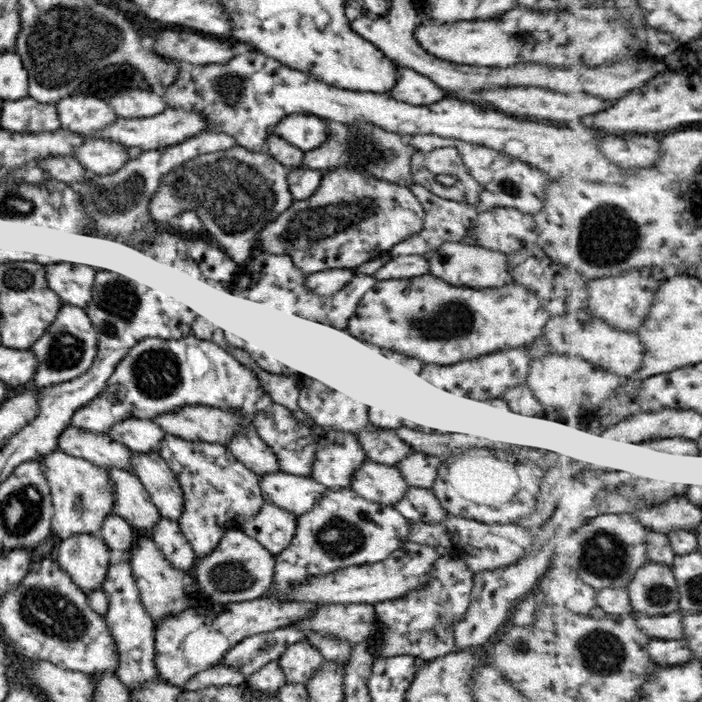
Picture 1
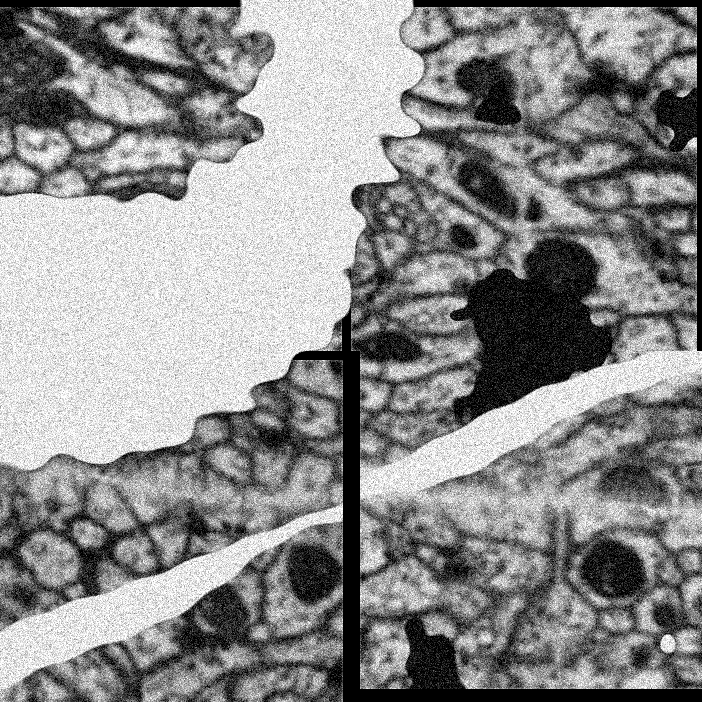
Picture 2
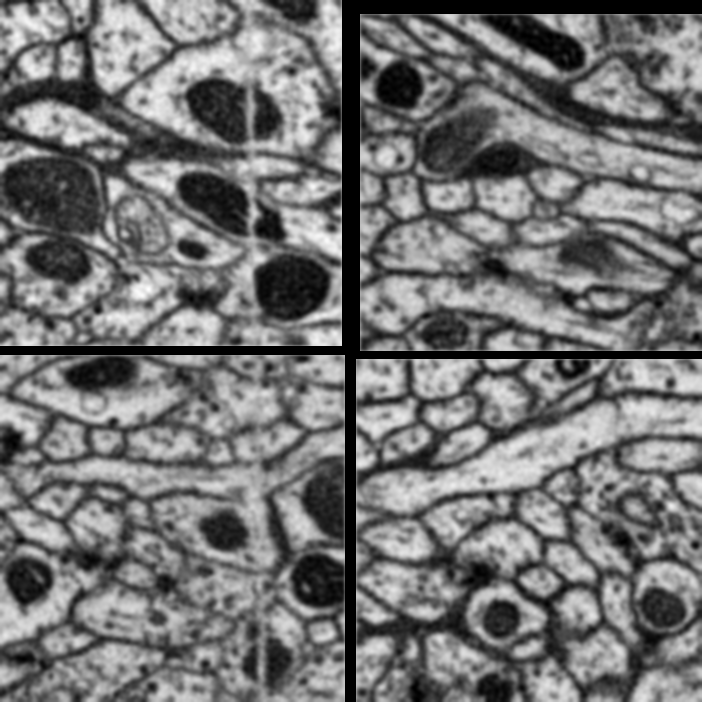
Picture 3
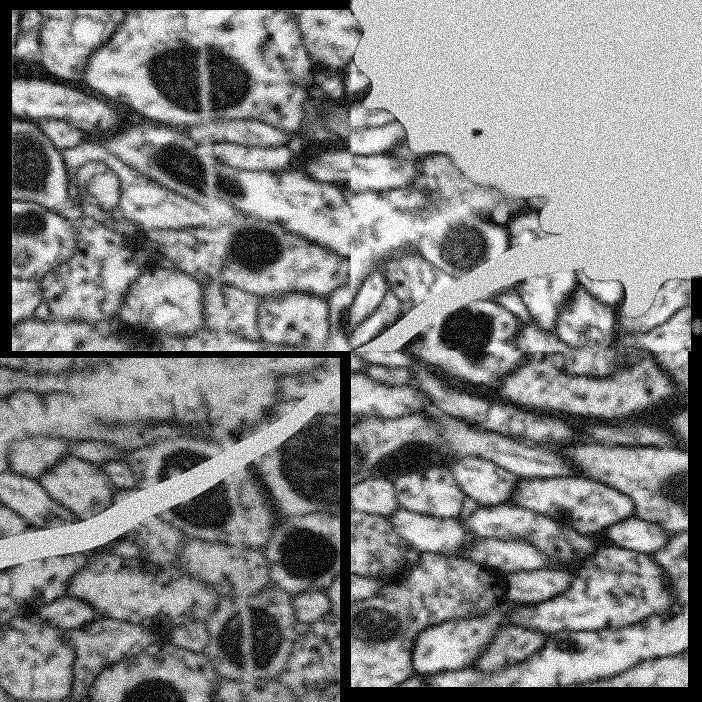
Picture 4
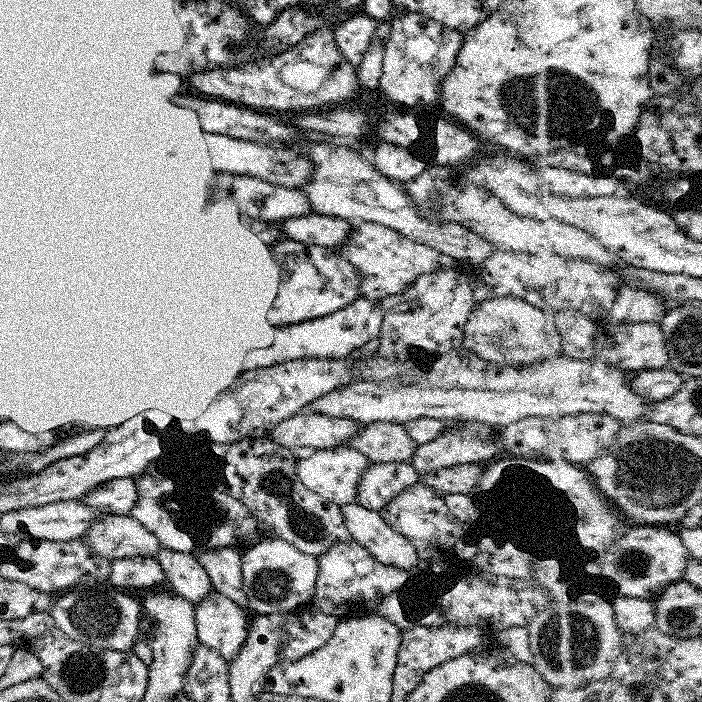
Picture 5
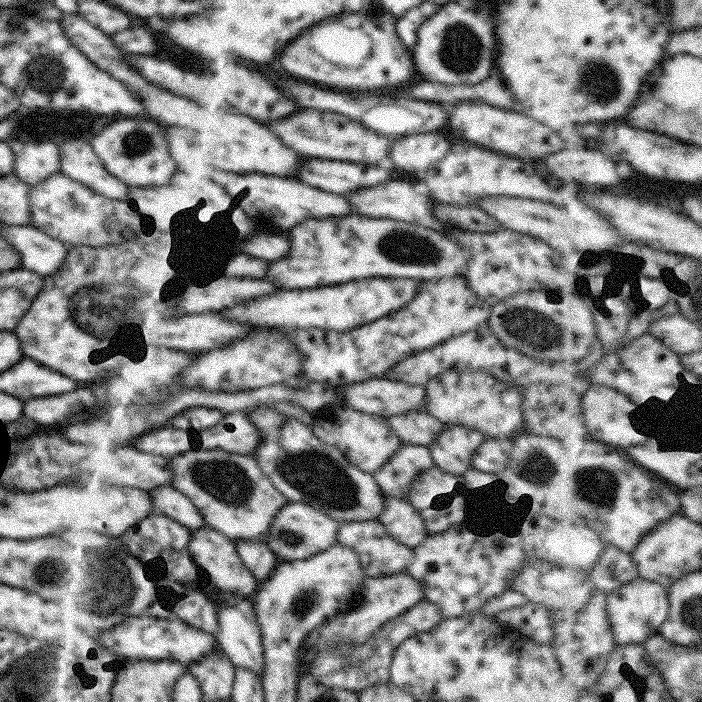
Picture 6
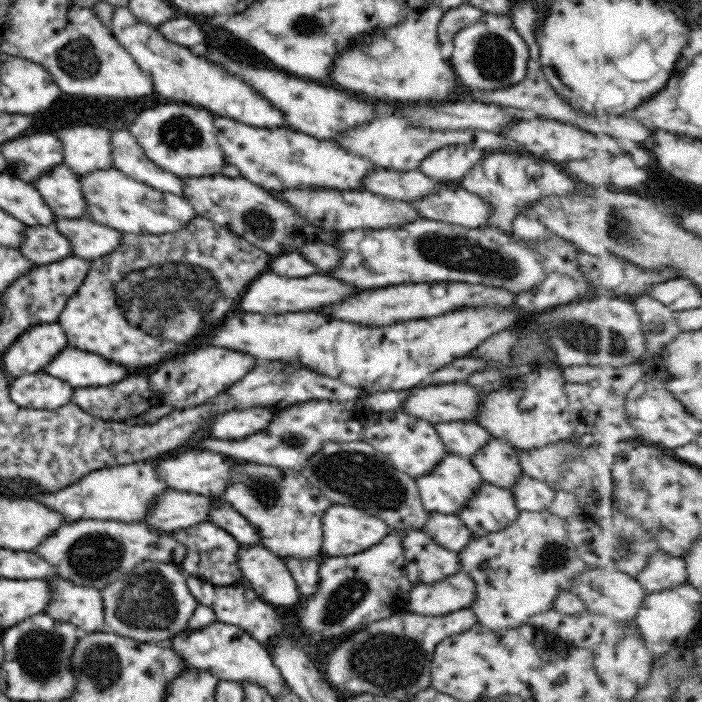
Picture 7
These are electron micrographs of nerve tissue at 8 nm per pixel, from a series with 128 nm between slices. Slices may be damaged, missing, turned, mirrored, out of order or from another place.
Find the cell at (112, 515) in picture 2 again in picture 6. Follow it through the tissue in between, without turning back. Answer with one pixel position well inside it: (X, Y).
(216, 556)

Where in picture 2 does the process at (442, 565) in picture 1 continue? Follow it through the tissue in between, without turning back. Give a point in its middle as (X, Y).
(387, 649)

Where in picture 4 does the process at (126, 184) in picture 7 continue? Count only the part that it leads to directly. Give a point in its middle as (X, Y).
(360, 544)

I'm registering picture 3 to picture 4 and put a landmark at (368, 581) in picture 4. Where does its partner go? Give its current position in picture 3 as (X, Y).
(451, 288)

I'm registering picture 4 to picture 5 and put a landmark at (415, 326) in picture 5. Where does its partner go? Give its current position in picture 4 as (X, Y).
(80, 303)

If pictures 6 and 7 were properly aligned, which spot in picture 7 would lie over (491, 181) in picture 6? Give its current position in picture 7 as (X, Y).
(525, 182)

